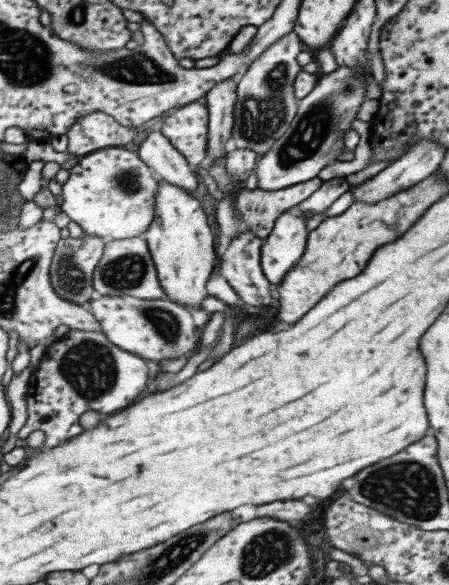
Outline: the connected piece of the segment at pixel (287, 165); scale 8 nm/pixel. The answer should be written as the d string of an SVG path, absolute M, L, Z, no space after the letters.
M366 50L364 55L366 67L356 63L354 67L336 67L329 74L318 73L317 82L298 103L298 111L294 121L284 136L272 146L272 149L260 156L256 169L258 187L264 191L278 191L290 185L296 185L316 177L318 171L328 164L334 163L336 157L344 149L346 131L351 129L352 119L356 118L360 104L366 99L366 76L371 75L370 60L372 57Z

